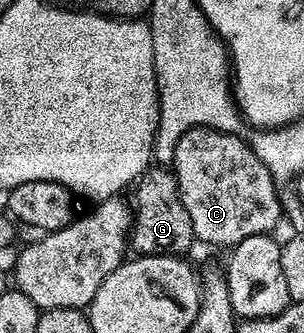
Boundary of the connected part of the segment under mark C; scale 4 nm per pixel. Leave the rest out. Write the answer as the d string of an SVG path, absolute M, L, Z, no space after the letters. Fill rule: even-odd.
M191 127L177 141L173 170L179 186L179 199L189 213L193 233L201 244L212 243L215 247L236 247L245 237L271 235L279 219L284 218L283 204L279 201L277 181L269 169L257 157L250 142L239 133L218 131L212 127Z

